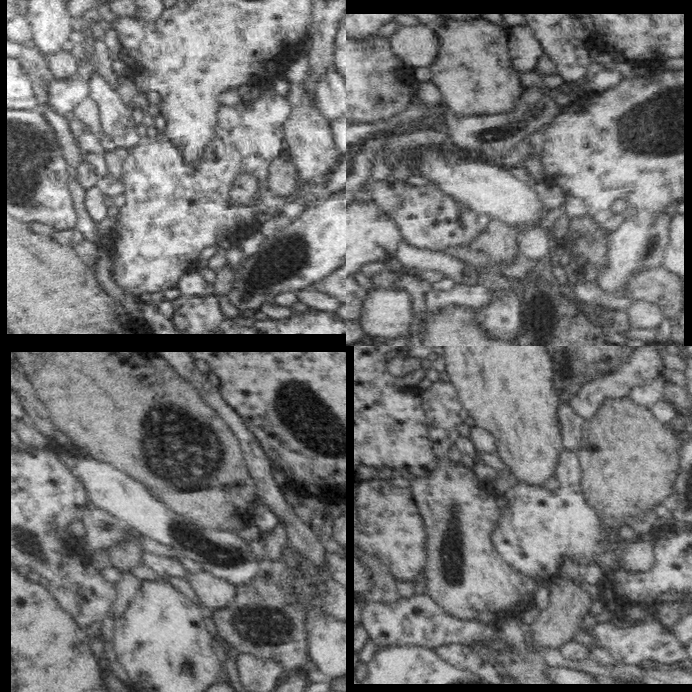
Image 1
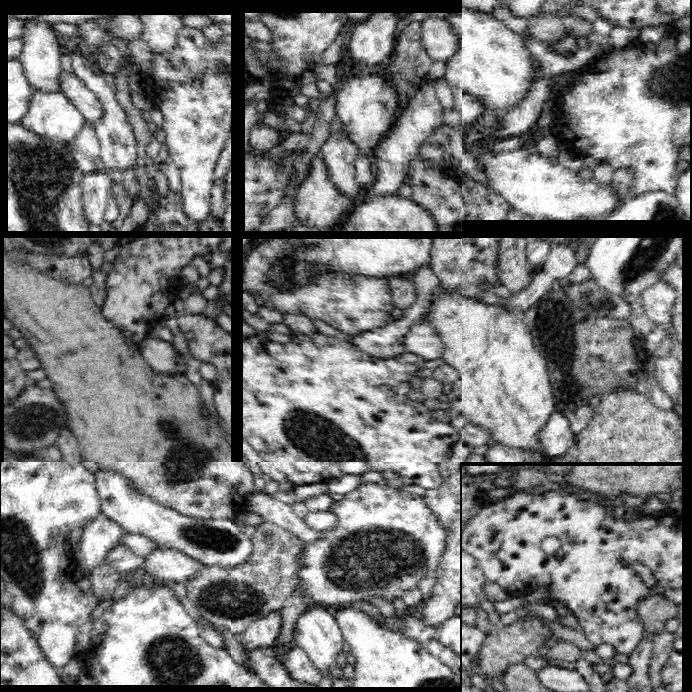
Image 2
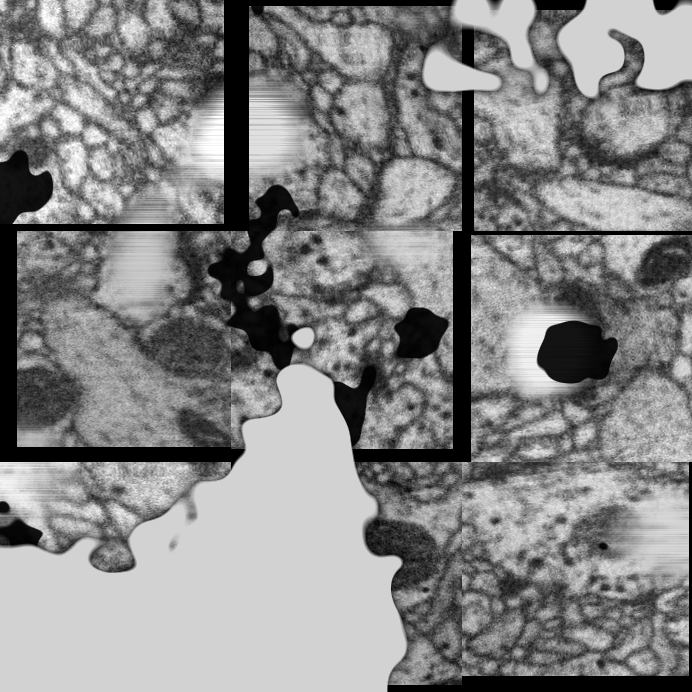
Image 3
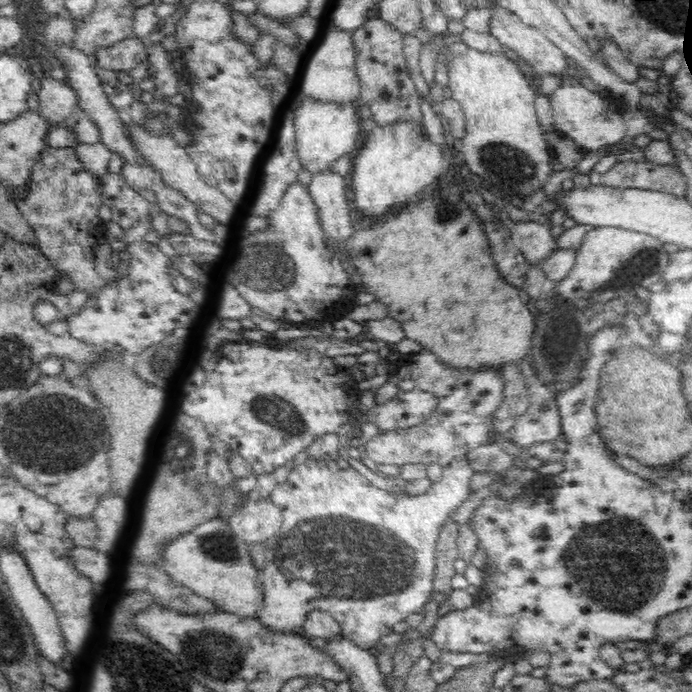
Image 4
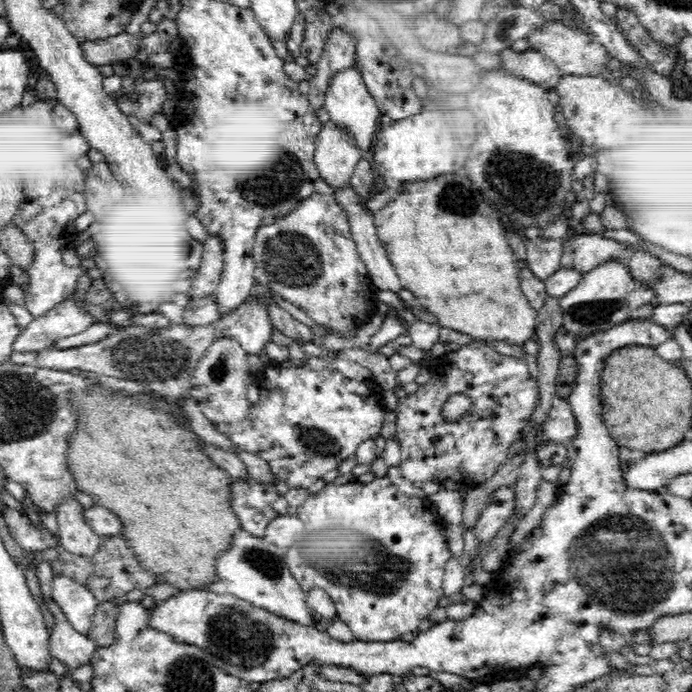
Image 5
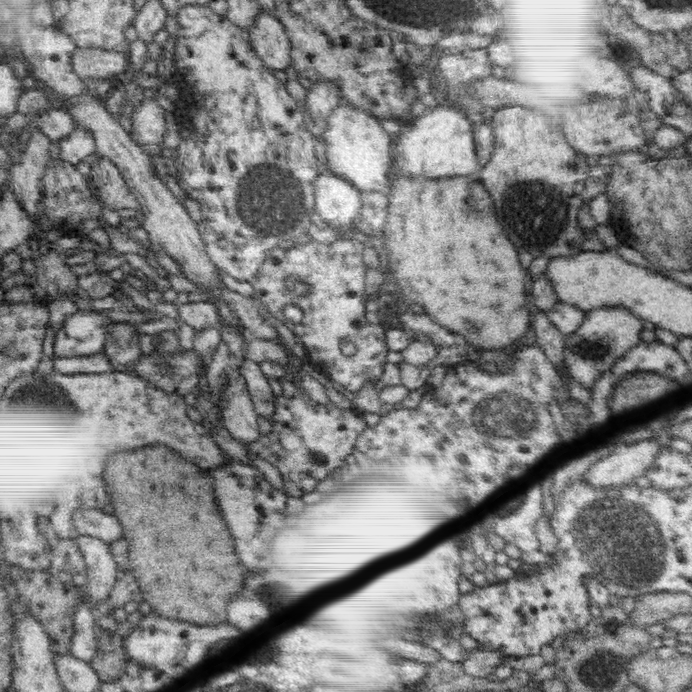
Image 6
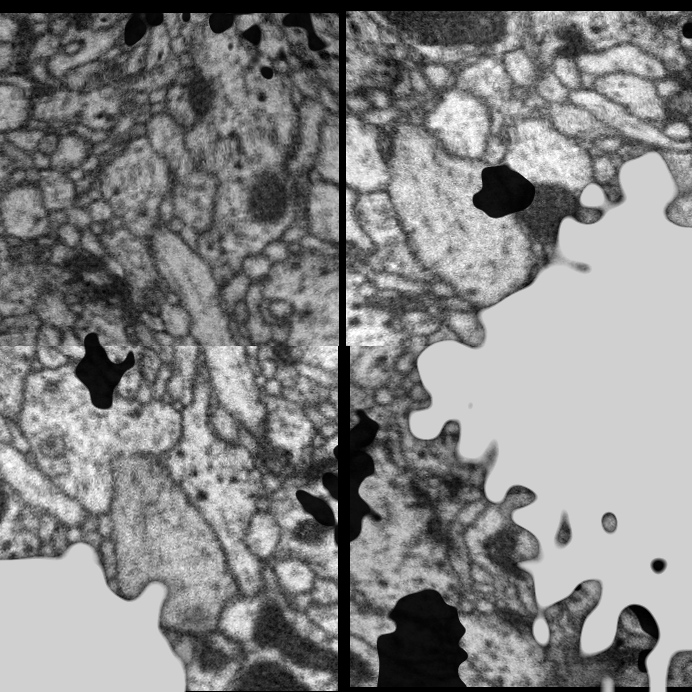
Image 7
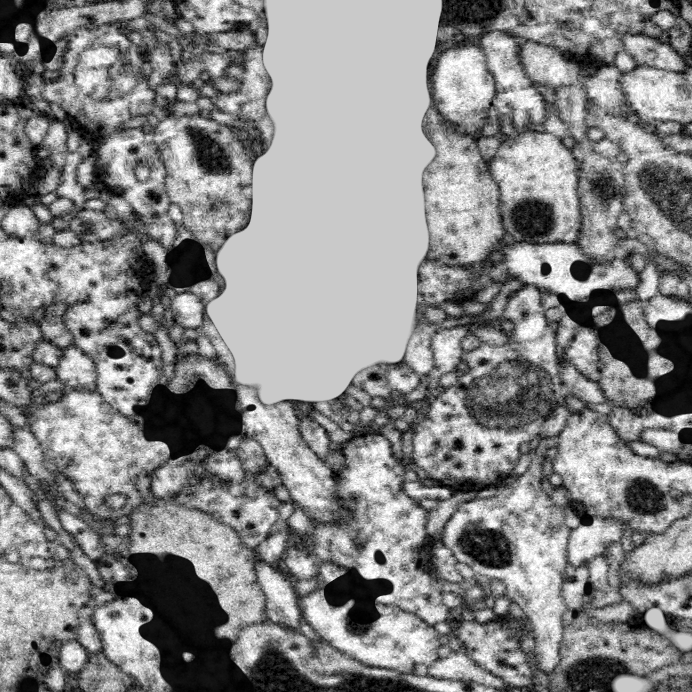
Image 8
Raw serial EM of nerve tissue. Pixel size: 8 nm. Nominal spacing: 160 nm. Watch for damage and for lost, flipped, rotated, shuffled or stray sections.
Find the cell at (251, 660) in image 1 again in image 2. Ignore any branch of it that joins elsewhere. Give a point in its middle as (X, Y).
(261, 634)

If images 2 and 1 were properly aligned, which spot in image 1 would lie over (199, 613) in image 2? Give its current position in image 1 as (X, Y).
(217, 633)

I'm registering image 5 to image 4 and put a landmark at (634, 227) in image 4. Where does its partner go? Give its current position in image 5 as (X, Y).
(646, 238)

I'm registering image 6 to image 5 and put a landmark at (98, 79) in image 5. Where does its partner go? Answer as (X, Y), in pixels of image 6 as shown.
(97, 90)

